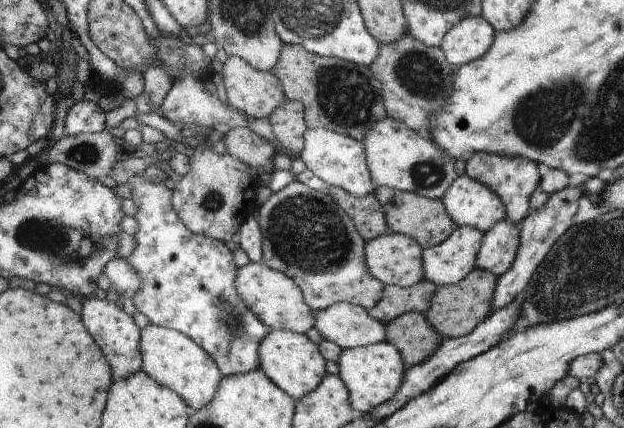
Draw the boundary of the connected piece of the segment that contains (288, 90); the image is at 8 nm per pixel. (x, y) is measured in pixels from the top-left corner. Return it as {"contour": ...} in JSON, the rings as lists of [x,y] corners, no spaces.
{"contour":[[[283,44],[272,72],[280,79],[287,100],[301,102],[305,106],[308,129],[326,128],[362,141],[368,130],[387,116],[381,84],[368,66],[321,57],[300,45]]]}

